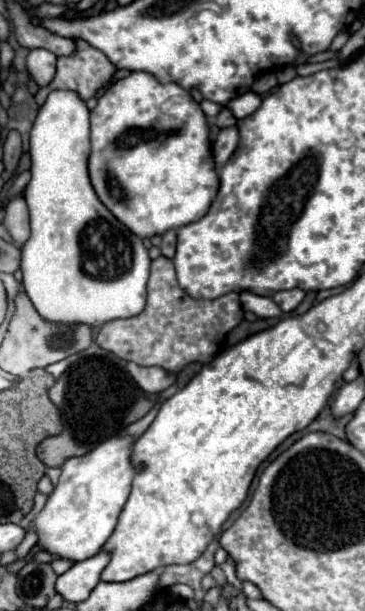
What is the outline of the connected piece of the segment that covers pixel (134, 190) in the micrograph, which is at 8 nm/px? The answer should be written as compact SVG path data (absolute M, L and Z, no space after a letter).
M147 73L119 79L91 111L89 175L101 203L141 239L201 219L219 183L201 105L177 83L163 85Z

